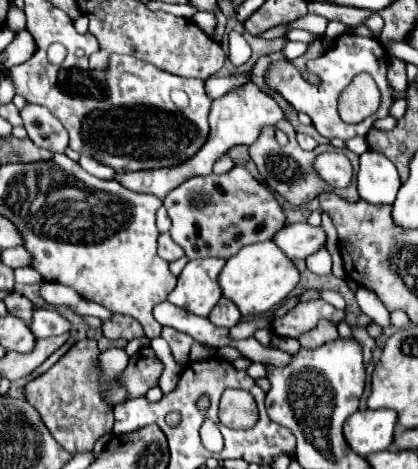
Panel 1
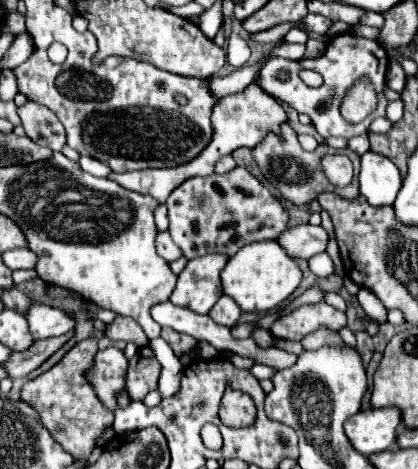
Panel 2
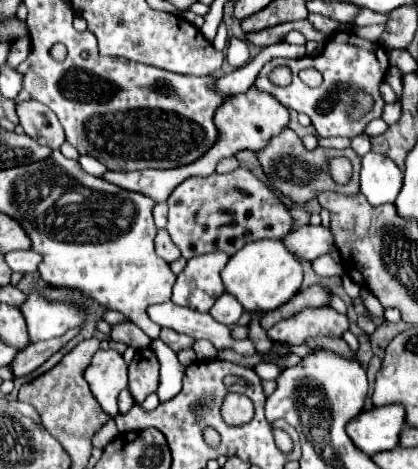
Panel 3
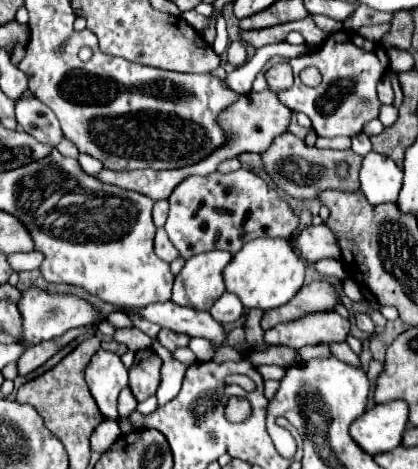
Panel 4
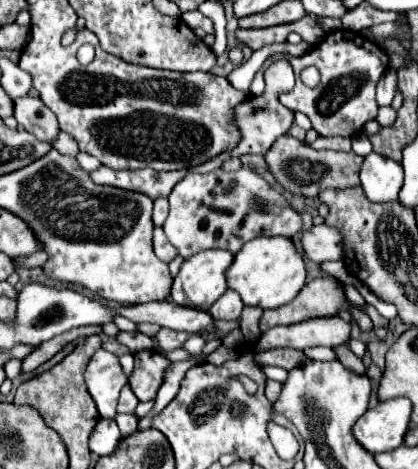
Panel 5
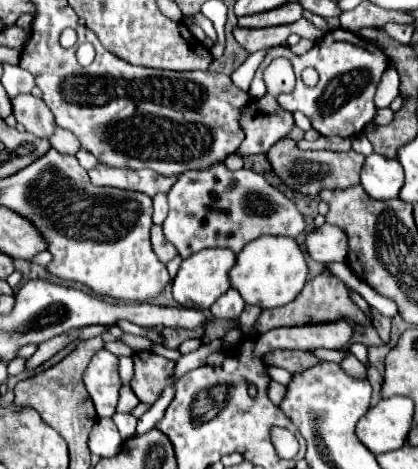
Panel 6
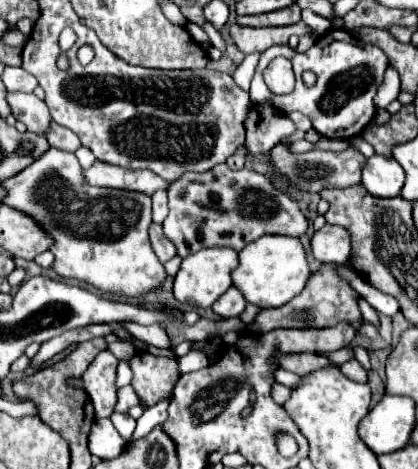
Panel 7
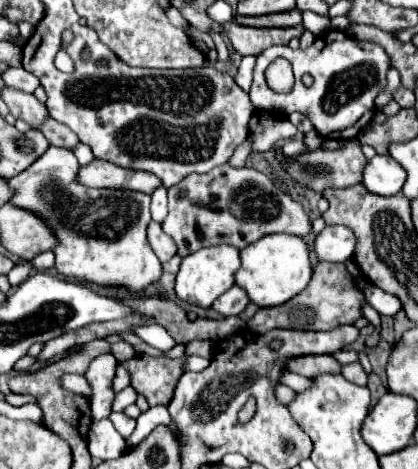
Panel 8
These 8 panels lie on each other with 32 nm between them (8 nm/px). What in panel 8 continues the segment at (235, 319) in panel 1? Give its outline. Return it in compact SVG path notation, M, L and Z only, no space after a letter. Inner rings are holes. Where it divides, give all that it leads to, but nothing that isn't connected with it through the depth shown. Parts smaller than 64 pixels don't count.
M232 286L228 292L224 292L224 294L216 300L216 304L212 304L212 308L214 308L218 314L222 314L222 316L238 316L238 314L246 308L248 302L250 302L250 300L248 300L248 296L244 294L244 290L240 290L238 286Z

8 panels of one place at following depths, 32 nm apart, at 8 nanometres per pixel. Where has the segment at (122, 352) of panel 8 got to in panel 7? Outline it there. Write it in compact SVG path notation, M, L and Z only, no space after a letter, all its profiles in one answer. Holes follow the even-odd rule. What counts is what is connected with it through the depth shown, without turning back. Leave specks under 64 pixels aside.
M116 340L116 342L108 344L108 350L110 350L116 358L132 358L132 356L134 356L134 350L132 350L130 344L124 342L124 340Z

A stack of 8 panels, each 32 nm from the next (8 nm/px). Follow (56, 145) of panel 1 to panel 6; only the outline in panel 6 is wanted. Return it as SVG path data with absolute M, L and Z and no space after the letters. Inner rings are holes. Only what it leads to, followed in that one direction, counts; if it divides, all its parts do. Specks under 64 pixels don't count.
M22 94L10 100L12 100L14 116L26 128L26 132L46 140L54 134L56 120L42 98L36 98L32 94Z

